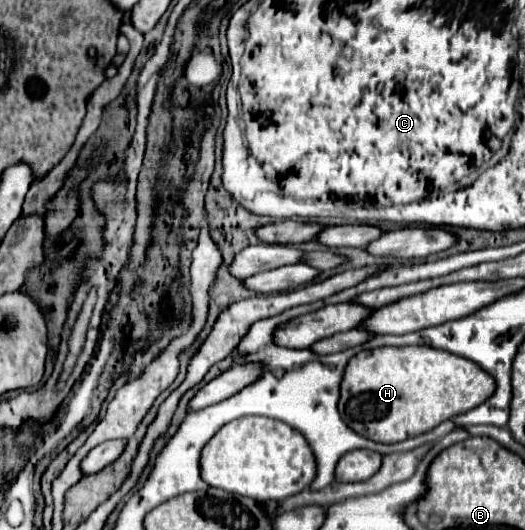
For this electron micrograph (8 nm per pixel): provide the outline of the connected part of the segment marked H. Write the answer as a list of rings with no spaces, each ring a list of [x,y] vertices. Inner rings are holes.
[[[380,347],[372,351],[360,351],[346,367],[344,381],[340,385],[340,415],[344,423],[378,443],[398,443],[416,435],[422,435],[436,425],[462,415],[482,405],[496,391],[496,381],[480,365],[458,357],[454,353],[434,347]]]

